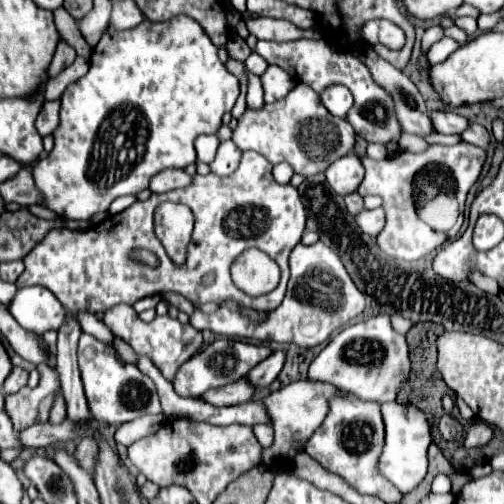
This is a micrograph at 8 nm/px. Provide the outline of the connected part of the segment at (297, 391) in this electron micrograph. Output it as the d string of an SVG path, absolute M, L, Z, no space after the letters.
M306 379L306 381L296 381L286 387L280 387L278 391L262 399L272 417L272 427L274 427L274 443L270 447L270 453L262 453L262 463L270 465L276 461L292 461L294 455L298 455L300 443L308 441L324 421L328 413L328 399L334 397L344 397L344 393L336 391L336 387L332 387L330 383Z

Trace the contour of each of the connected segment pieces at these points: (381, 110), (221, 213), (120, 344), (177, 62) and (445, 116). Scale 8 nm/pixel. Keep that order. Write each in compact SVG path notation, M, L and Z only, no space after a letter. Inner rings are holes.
M296 39L296 41L282 41L282 43L258 41L256 53L262 59L266 59L268 65L278 65L284 71L288 71L288 75L292 75L292 67L294 67L296 79L310 85L318 94L333 84L346 85L354 95L352 111L348 111L346 115L354 131L368 143L382 143L382 145L398 143L402 135L402 127L396 119L392 97L384 89L380 89L378 83L374 83L368 67L356 55L338 51L334 45L330 45L324 39Z
M244 151L238 169L228 177L218 177L214 173L194 175L194 183L190 187L168 191L168 193L162 193L162 195L154 193L148 201L138 201L132 207L128 207L126 211L122 211L118 215L110 215L108 219L104 219L102 223L98 223L96 227L90 227L86 231L72 231L72 229L66 229L66 227L50 229L48 235L22 259L26 269L18 277L16 287L20 289L20 287L30 287L30 285L42 285L42 287L50 289L60 299L60 303L64 307L68 307L70 311L90 311L98 317L114 305L120 305L120 303L134 305L142 297L162 295L162 293L168 293L168 291L184 295L190 303L220 303L220 301L232 299L232 301L236 301L244 307L256 309L256 311L274 311L284 299L286 283L288 283L288 275L290 275L288 255L300 243L302 233L304 233L304 225L306 225L306 211L304 211L304 205L300 201L298 191L290 183L288 185L276 183L274 177L272 177L272 163L268 163L260 153ZM164 201L184 203L194 213L194 233L192 233L192 239L190 239L190 249L188 249L184 265L176 265L176 263L170 261L170 257L166 255L162 243L156 239L154 229L152 229L154 209L158 207L158 203L164 203ZM132 247L144 247L144 249L154 251L160 259L160 267L150 269L150 267L144 267L140 263L130 261L128 251ZM250 247L258 247L260 251L268 253L278 263L278 267L282 269L280 285L272 293L266 293L262 297L248 297L246 293L238 291L238 287L230 279L232 261L244 249L250 249ZM208 271L216 273L216 281L210 287L200 287L200 279Z
M116 337L116 341L114 341L114 349L116 349L118 357L120 357L124 363L132 363L132 365L136 365L136 353L134 353L122 339Z
M188 15L166 22L142 21L134 29L116 31L112 25L104 31L96 49L92 49L90 71L62 93L60 125L54 135L54 149L48 159L32 167L36 189L42 195L42 207L60 217L90 221L122 195L138 195L148 189L150 179L166 169L186 169L196 161L194 141L198 135L216 133L222 115L228 113L238 97L238 79L226 71L218 59L206 31Z
M434 111L430 117L432 117L432 123L434 123L436 131L446 133L446 135L460 135L470 125L466 117L462 117L458 113L452 113L452 111Z

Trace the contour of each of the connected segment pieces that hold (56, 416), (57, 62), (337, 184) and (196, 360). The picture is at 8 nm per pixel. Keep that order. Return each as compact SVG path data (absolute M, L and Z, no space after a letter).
M58 393L56 399L54 399L54 405L52 405L52 411L50 411L50 423L62 423L66 419L66 407L64 407L64 399L62 395Z
M60 41L58 47L56 47L56 53L54 53L54 59L52 59L50 67L48 67L48 75L56 77L62 69L66 69L68 65L72 65L74 59L76 59L74 47L70 47L66 41Z
M348 153L346 157L334 161L332 167L326 169L326 179L338 195L350 195L362 183L364 167L354 153Z
M218 339L218 341L210 343L204 351L196 353L192 359L188 359L188 363L184 363L180 367L180 371L176 373L176 379L172 381L174 391L184 397L200 397L208 389L228 385L228 383L242 379L252 367L256 367L260 361L264 361L270 353L272 353L272 349L268 345L252 345L252 343L242 343L242 341Z

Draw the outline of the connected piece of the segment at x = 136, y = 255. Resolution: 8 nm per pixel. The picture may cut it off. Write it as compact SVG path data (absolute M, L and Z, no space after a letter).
M135 250L132 255L134 259L150 267L156 267L159 263L157 257L148 250Z

